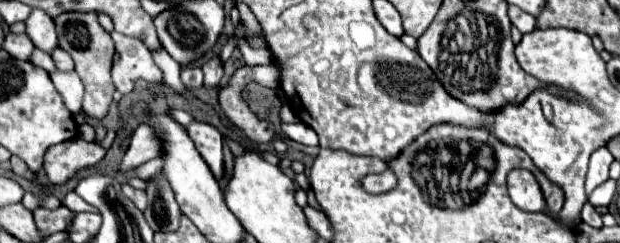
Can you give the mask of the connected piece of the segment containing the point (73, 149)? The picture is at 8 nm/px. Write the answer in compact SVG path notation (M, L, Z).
M83 139L65 141L47 149L43 169L47 171L53 185L65 185L75 177L77 171L97 165L105 157L105 153L107 151L97 143L87 143Z

